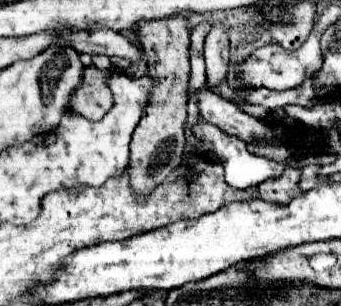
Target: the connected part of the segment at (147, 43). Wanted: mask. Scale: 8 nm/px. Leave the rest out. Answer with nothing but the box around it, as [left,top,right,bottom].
[129,17,189,197]

